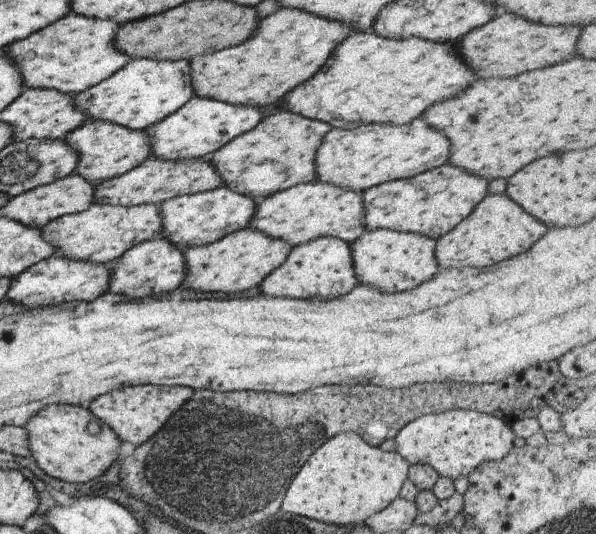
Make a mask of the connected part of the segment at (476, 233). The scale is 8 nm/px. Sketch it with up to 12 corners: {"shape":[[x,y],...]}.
{"shape":[[487,194],[435,240],[441,268],[487,268],[527,250],[545,226]]}

